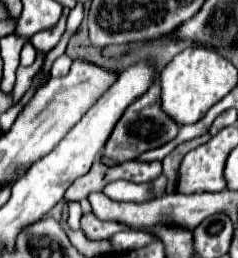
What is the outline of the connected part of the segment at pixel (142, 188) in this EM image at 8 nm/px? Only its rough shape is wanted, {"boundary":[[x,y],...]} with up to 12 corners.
{"boundary":[[167,177],[151,183],[111,181],[103,193],[117,201],[149,201],[167,193]]}

